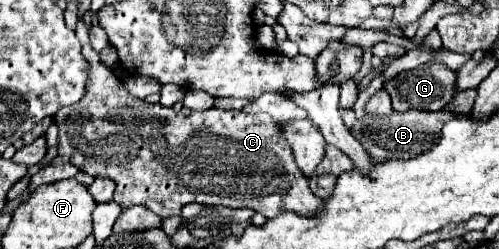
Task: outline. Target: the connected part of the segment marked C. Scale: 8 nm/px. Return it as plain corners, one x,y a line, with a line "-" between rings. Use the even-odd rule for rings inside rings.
83,20
77,22
77,38
83,46
83,56
87,58
87,62
91,64
89,68
89,84
87,84
87,94
73,106
65,106
57,112
57,128
59,128
59,154
49,162
49,164
57,164
59,160
61,162
71,162
73,166
77,166
81,172
85,174
95,174
95,176
107,176
111,178
117,188
115,188
115,202
125,210
125,208
131,208
131,206
145,206
149,208
151,212
155,212
157,216
161,218
169,218
169,216
181,216
181,208
185,204
191,204
191,202
197,202
197,204
205,204
205,206
227,206
227,208
253,208
257,210
259,214
263,216
273,216
277,214
277,208
279,212
297,212
299,216
317,216
317,212
321,212
321,208
325,208
325,202
317,196
313,196
309,184
307,184
307,178
301,176
301,170
297,168
295,160
293,160
293,150
289,148
289,144
285,144
285,140
281,140
281,128
279,124
269,116
269,114
247,114
243,110
219,110
219,108
211,108
211,110
205,110
205,112
189,112
189,114
183,114
183,112
175,112
173,108
165,108
161,104
149,104
141,98
135,98
131,96
123,82
109,70
103,66
99,54
91,48
89,44
89,30
87,26
83,24
-
269,196
273,200
273,206
267,204
267,208
261,208
261,200

